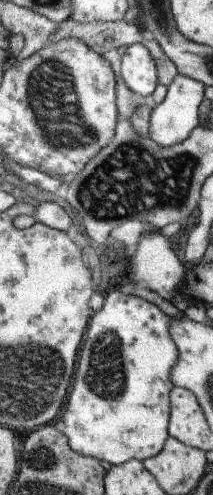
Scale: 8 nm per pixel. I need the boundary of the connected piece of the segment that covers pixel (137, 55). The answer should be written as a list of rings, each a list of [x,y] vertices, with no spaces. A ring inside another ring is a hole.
[[[133,44],[123,52],[121,78],[125,82],[125,90],[131,94],[147,96],[157,88],[157,66],[143,44]]]

